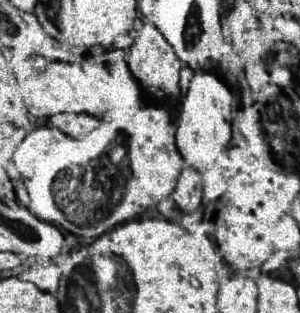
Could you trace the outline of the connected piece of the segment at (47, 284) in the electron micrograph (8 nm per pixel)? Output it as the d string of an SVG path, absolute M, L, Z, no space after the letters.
M55 264L51 266L43 266L43 268L31 268L27 274L23 274L23 280L35 284L41 292L49 292L55 294L57 286L59 286L59 268Z

